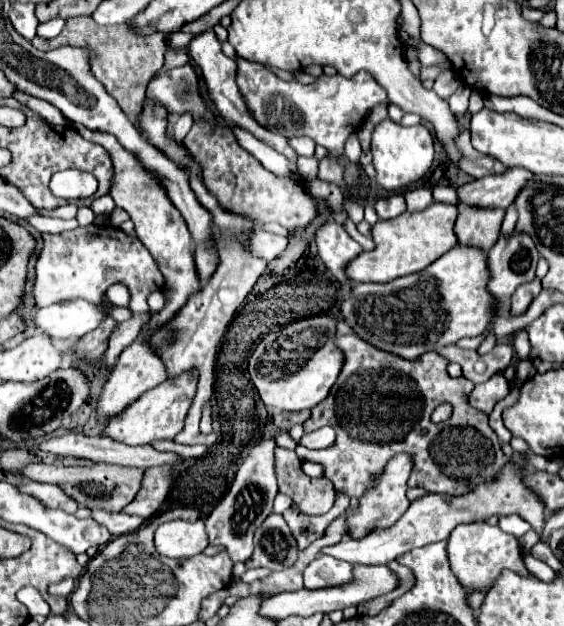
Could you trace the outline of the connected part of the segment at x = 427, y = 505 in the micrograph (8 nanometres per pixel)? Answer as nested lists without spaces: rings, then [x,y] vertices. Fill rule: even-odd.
[[[522,459],[510,461],[500,471],[496,481],[480,485],[464,497],[448,497],[442,493],[428,493],[428,495],[416,499],[414,503],[410,503],[408,511],[392,527],[372,531],[372,535],[364,535],[364,539],[352,539],[352,537],[342,539],[340,543],[336,543],[332,547],[324,547],[322,553],[332,555],[342,561],[348,561],[348,563],[354,563],[354,565],[358,565],[358,563],[360,565],[386,565],[386,563],[394,561],[396,557],[404,555],[406,551],[448,539],[452,529],[460,523],[476,523],[476,521],[488,519],[490,515],[502,517],[502,515],[512,515],[512,513],[518,513],[522,519],[526,519],[532,525],[532,529],[540,535],[540,531],[544,531],[544,519],[546,519],[544,503],[522,483],[522,475],[520,475],[522,465],[524,465]]]

